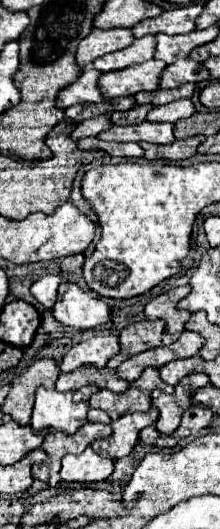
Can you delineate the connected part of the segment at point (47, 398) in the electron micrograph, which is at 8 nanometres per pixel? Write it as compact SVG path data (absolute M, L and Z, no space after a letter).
M87 385L79 391L67 391L67 393L39 387L35 393L35 405L31 417L33 431L57 429L69 435L75 433L81 425L87 423L89 397L95 391L99 391L95 385Z

